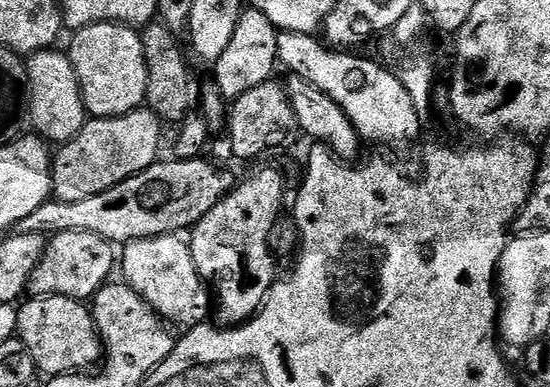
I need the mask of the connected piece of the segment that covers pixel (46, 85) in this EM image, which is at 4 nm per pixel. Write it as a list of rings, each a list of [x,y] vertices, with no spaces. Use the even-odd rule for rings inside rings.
[[[59,51],[34,52],[26,61],[26,66],[31,87],[30,123],[35,123],[34,131],[44,141],[56,140],[56,145],[62,146],[81,131],[89,117],[87,107],[83,105],[81,86],[77,82],[70,55],[66,51]]]

